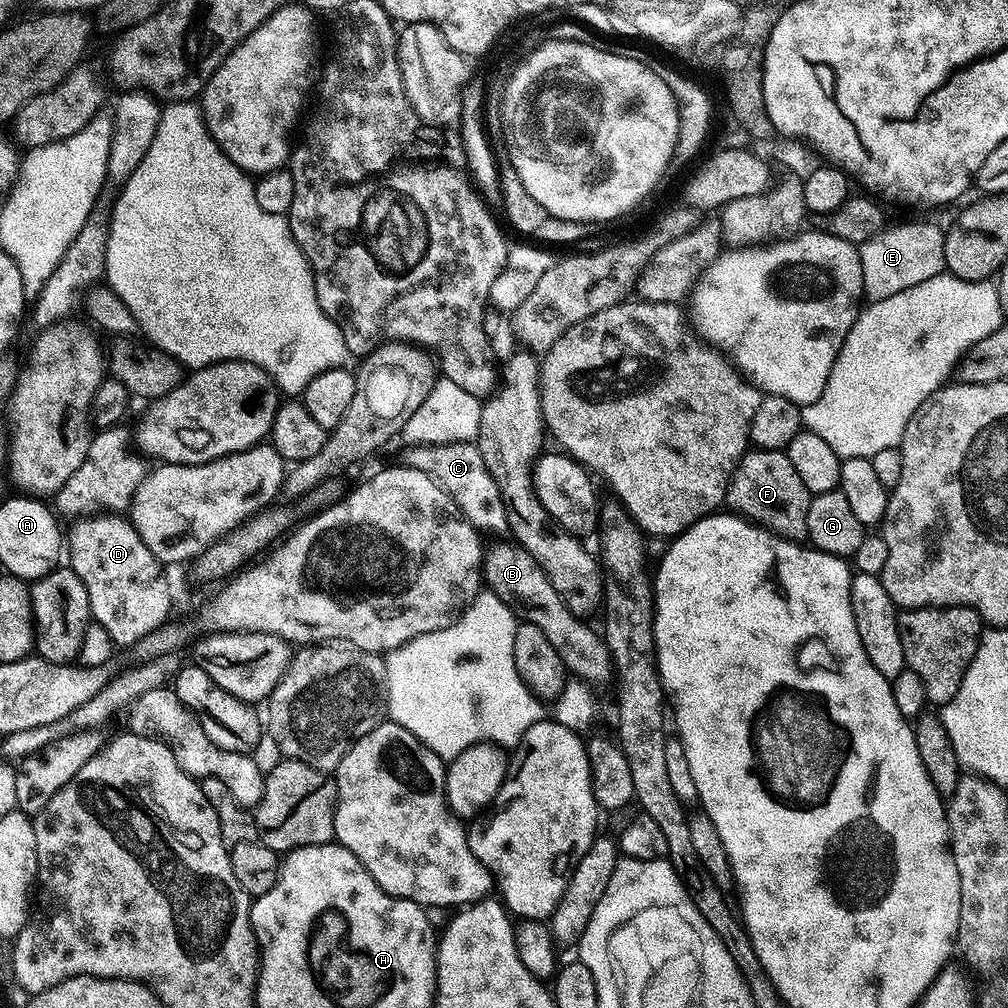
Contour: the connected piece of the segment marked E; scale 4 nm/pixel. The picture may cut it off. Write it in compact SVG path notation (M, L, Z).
M896 224L893 228L882 227L867 241L861 243L858 251L862 262L864 296L869 301L891 298L901 290L910 290L910 286L918 286L918 282L926 282L926 278L934 278L938 273L945 271L944 233L945 229L936 224Z

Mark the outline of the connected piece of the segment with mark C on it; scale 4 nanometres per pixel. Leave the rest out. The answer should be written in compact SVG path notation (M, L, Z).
M475 443L466 444L413 444L403 449L403 463L414 470L422 470L433 480L436 485L456 503L458 510L477 530L492 530L494 532L504 532L508 527L506 518L506 506L502 502L502 494L498 494L498 482L490 478L490 470L486 470L486 462L482 462L482 454L477 450Z

